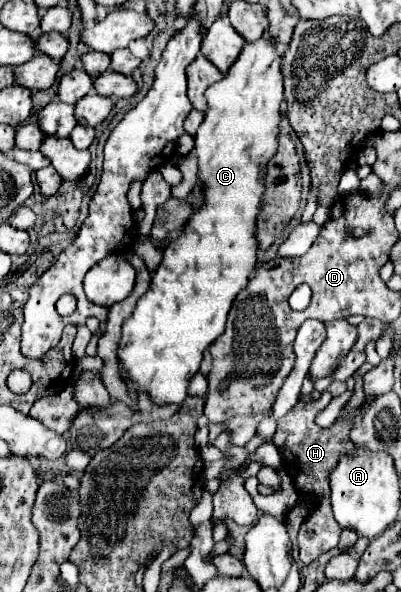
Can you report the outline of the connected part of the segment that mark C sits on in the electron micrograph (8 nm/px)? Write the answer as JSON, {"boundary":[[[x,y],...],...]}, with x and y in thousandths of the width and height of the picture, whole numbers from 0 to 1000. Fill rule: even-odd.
{"boundary":[[[658,56],[648,69],[613,73],[569,123],[514,154],[514,201],[484,231],[484,258],[499,282],[494,299],[509,316],[514,343],[469,373],[469,390],[409,421],[409,438],[379,461],[364,498],[344,505],[339,522],[304,549],[294,610],[314,633],[319,664],[334,671],[364,664],[389,684],[449,684],[469,671],[469,647],[494,630],[514,586],[559,563],[579,508],[613,485],[618,465],[633,458],[643,421],[633,383],[648,356],[648,333],[658,326],[663,279],[693,248],[698,174],[708,167],[703,133],[703,83],[693,83],[688,66]]]}

